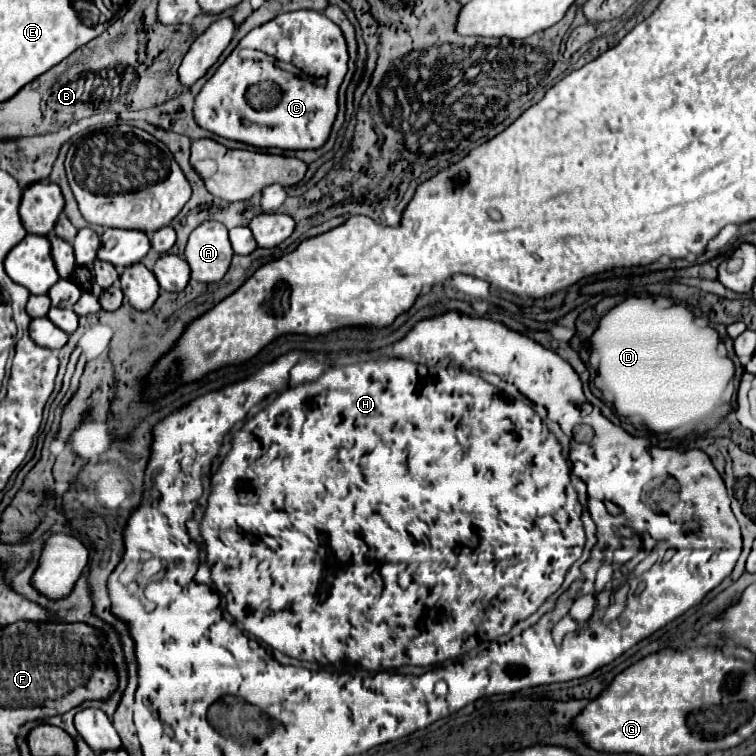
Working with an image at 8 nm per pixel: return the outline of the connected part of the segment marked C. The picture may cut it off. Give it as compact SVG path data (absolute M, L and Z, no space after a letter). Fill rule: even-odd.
M324 13L278 15L252 29L206 81L194 103L196 123L254 148L318 149L326 143L338 111L338 87L346 75L346 63L344 35ZM264 83L274 83L280 93L274 95L274 85Z

